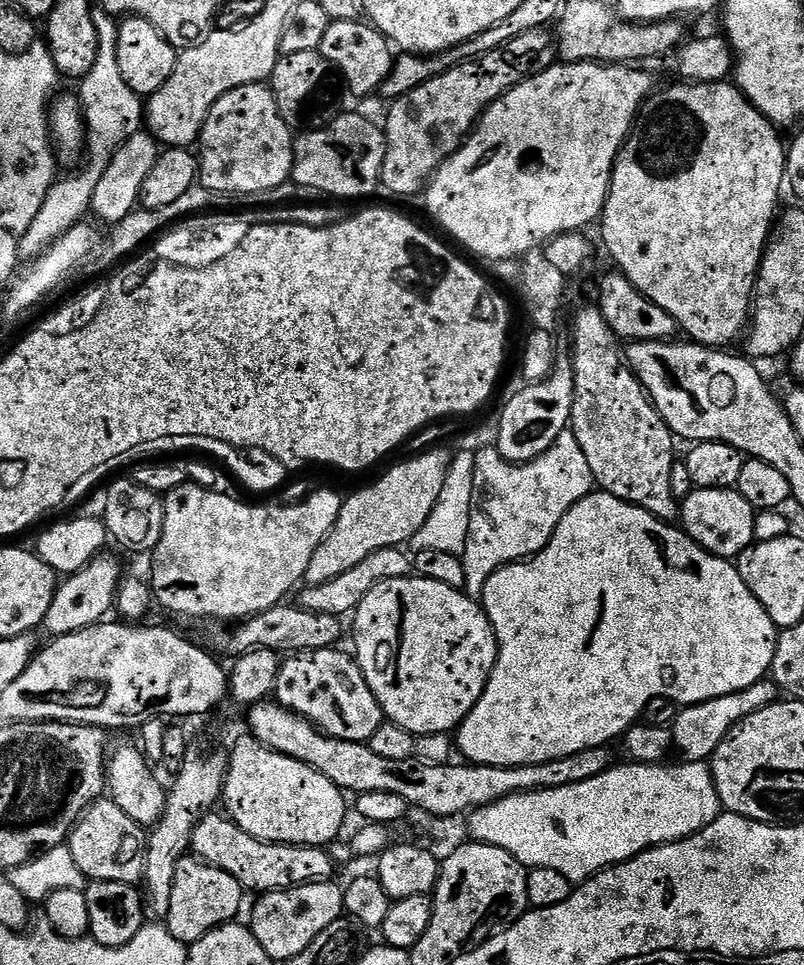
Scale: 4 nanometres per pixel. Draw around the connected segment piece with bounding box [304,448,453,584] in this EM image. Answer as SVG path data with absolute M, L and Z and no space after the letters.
M432 448L421 456L412 456L394 465L385 476L377 478L376 484L368 484L358 489L352 497L349 495L338 514L338 522L334 522L332 532L326 534L322 546L314 550L314 558L310 558L304 580L308 584L330 582L330 578L346 574L346 570L370 558L374 550L407 545L412 536L422 530L426 518L430 518L434 502L438 502L438 494L442 494L452 458L451 451Z

